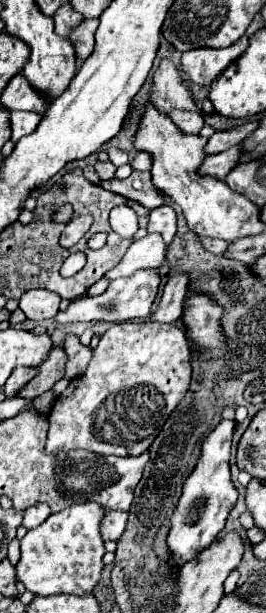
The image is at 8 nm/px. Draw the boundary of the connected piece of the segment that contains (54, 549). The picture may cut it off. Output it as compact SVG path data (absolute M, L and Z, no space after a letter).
M90 503L70 505L60 513L52 513L44 525L30 529L22 543L22 557L16 565L16 575L28 591L34 595L88 595L100 581L102 575L102 555L106 553L104 541L100 539L98 527L102 521L104 509Z

